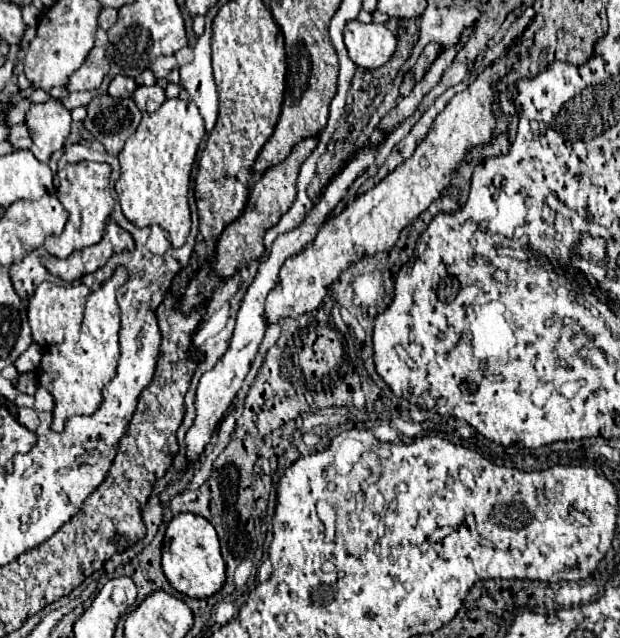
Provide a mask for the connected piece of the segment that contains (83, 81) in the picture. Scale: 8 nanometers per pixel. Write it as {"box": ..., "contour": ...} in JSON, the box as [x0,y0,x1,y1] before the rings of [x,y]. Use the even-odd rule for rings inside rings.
{"box":[64,28,108,92],"contour":[[[98,28],[94,48],[90,50],[90,54],[84,60],[82,68],[78,68],[78,72],[74,72],[74,76],[70,76],[70,80],[64,86],[68,92],[74,92],[74,90],[94,90],[94,88],[98,88],[102,84],[102,78],[108,72],[106,42],[108,42],[106,32],[102,28]]]}

